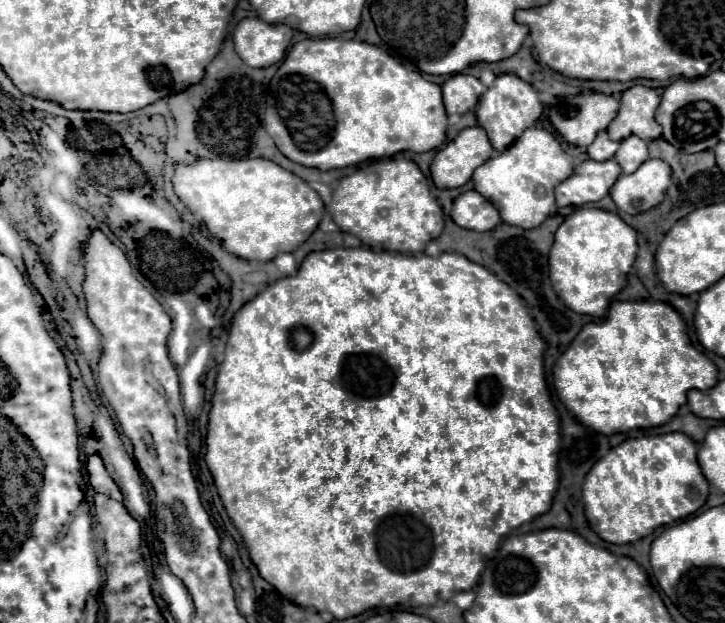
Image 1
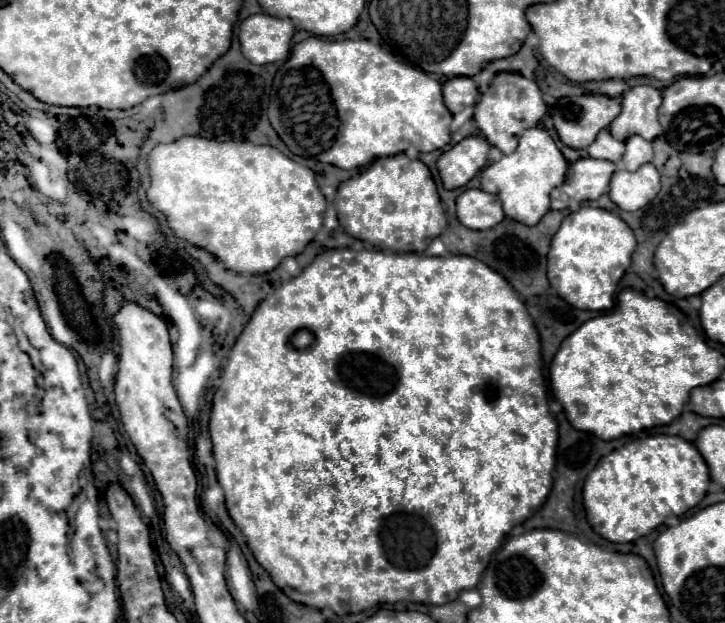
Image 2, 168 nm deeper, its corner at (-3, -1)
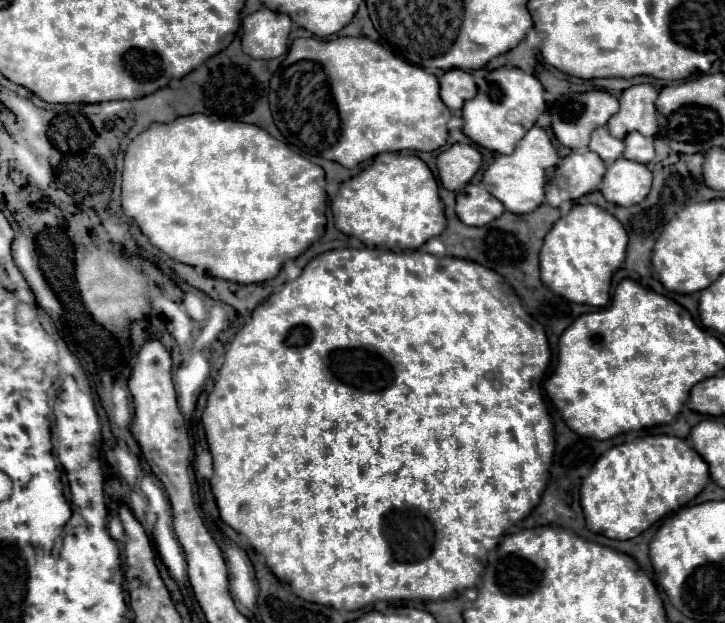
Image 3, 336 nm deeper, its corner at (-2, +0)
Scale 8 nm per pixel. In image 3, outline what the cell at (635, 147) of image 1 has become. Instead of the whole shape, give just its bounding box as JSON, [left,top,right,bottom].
[623,132,653,164]

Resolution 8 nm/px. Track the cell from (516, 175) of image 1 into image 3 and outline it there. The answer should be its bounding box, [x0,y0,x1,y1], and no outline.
[483,126,559,214]

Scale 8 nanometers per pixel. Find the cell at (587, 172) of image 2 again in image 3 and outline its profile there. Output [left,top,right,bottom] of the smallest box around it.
[545,152,607,206]

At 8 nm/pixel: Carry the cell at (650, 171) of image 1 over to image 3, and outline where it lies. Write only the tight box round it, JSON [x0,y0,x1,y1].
[601,158,651,206]

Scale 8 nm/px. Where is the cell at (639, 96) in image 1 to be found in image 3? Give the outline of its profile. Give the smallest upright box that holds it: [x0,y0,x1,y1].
[607,84,657,138]

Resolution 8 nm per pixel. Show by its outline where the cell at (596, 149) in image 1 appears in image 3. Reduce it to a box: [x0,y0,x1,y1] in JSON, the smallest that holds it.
[589,126,625,164]

